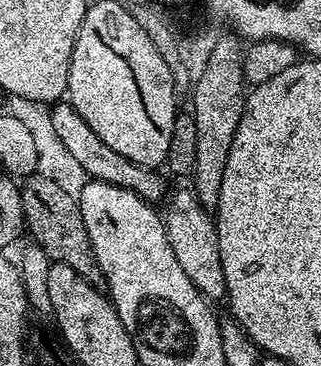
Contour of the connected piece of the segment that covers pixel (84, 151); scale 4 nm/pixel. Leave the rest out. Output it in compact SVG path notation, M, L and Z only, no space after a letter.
M59 101L53 104L51 110L52 124L56 129L56 136L60 137L61 144L67 149L69 154L76 157L77 164L84 169L84 173L91 179L100 183L111 183L120 185L129 191L135 191L141 199L155 201L162 194L167 194L166 187L162 184L159 172L153 167L136 165L136 161L128 161L128 157L120 157L116 149L111 149L109 145L104 145L96 133L92 133L92 125L76 113L74 106L69 101Z

